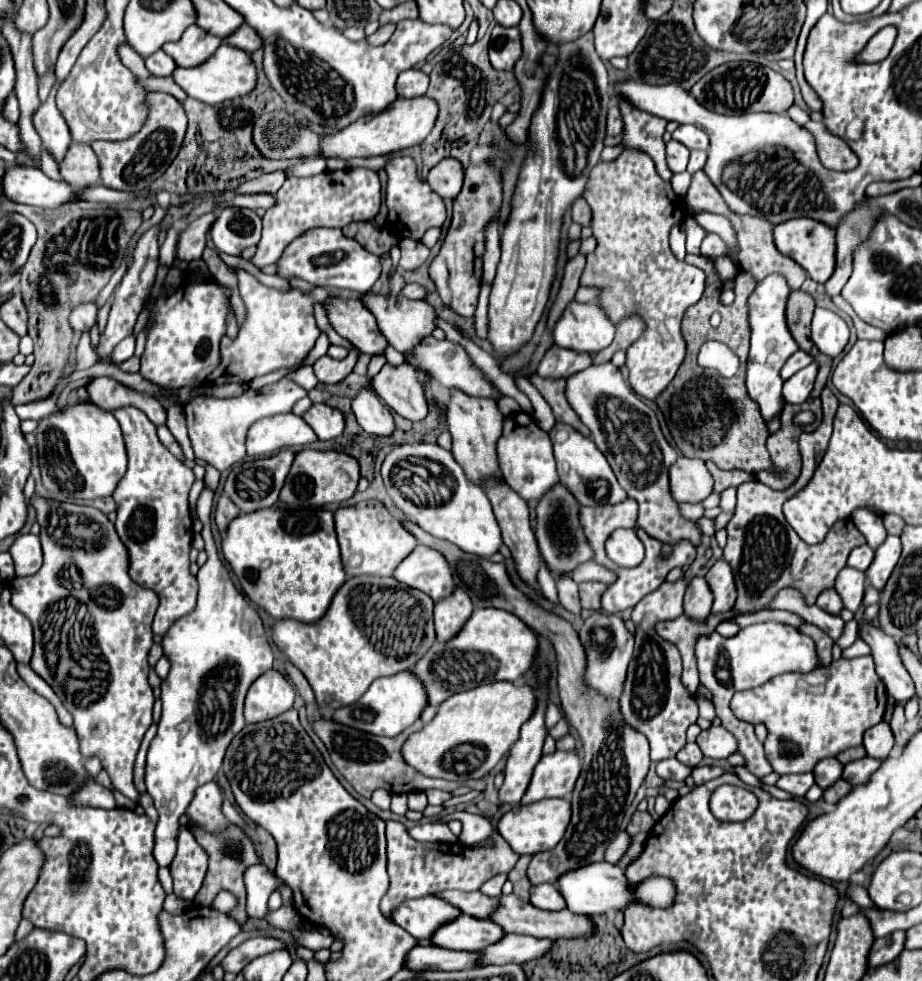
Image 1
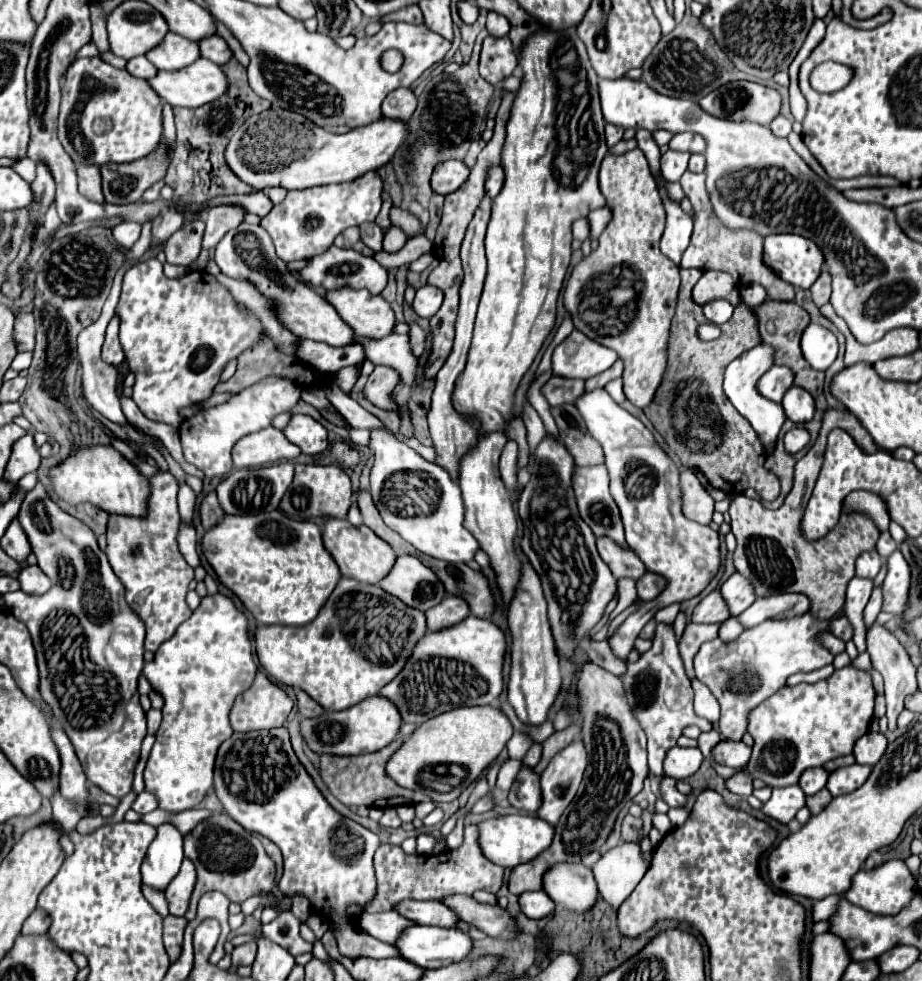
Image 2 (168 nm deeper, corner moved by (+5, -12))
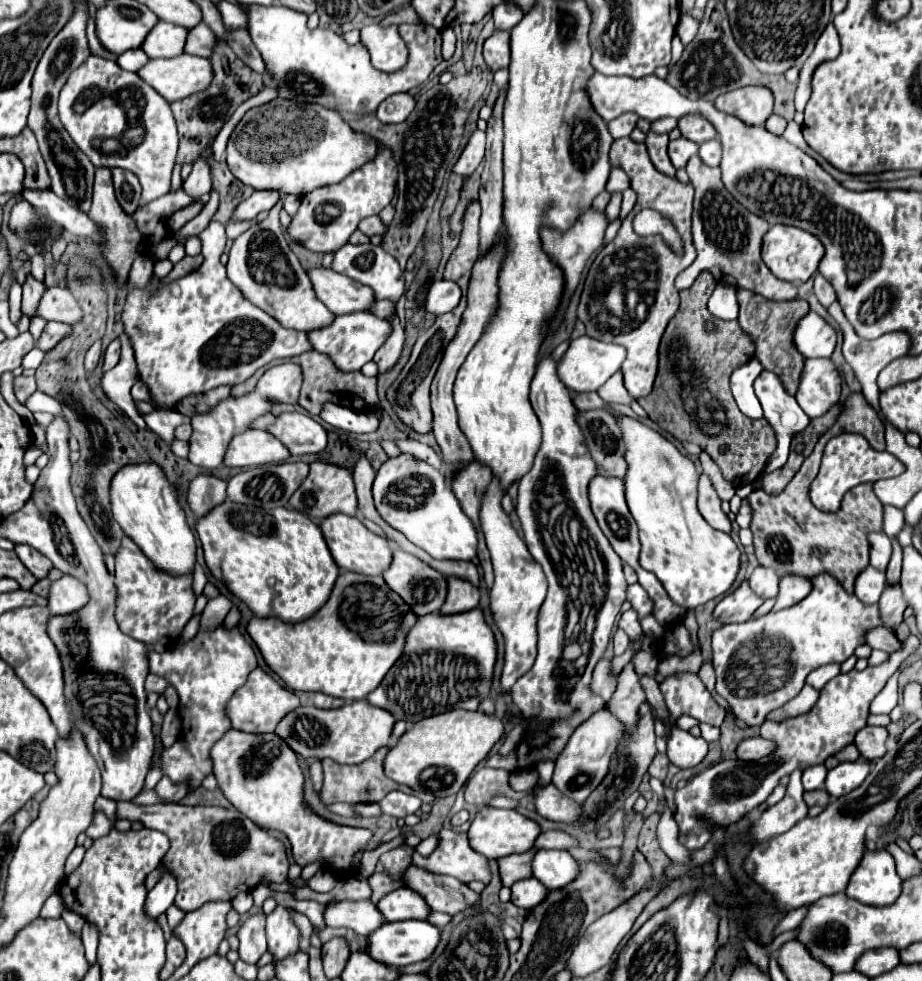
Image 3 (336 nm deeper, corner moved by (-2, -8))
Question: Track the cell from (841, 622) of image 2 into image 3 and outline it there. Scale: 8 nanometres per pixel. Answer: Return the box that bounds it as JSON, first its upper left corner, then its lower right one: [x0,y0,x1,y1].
[868,628,902,654]

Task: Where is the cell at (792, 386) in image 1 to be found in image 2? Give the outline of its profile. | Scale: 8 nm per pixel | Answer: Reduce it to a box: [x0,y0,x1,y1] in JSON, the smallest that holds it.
[783,386,815,424]

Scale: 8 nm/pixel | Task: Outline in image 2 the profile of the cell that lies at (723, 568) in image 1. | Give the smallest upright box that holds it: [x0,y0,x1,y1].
[719,574,755,616]

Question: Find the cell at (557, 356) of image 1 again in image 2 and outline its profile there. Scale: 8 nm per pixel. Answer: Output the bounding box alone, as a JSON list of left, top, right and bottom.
[541,376,585,406]

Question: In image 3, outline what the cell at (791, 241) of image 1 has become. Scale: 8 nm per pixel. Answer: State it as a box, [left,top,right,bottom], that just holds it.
[762,224,824,284]

